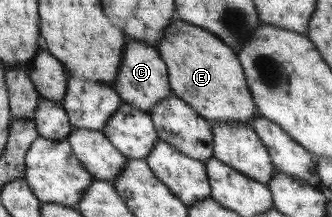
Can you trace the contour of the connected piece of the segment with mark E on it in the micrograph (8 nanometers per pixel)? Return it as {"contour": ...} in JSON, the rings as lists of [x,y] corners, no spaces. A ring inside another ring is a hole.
{"contour":[[[174,17],[156,50],[166,65],[171,95],[188,104],[210,125],[223,122],[250,124],[256,108],[233,49],[214,35]]]}

